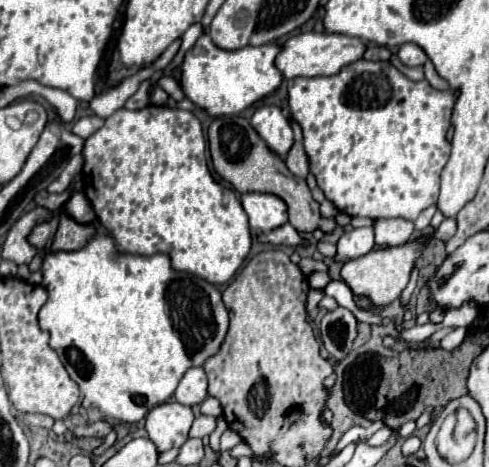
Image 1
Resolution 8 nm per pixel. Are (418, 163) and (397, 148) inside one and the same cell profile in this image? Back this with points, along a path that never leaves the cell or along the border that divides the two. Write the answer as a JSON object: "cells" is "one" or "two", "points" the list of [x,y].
{"cells":"one","points":[[405,161]]}

